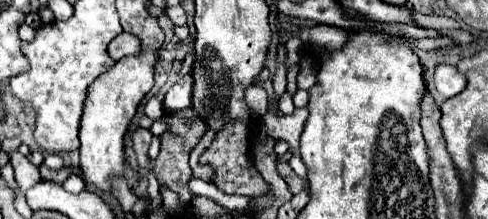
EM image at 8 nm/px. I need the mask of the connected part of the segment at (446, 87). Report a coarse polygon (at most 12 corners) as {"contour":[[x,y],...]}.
{"contour":[[439,65],[433,81],[445,97],[461,93],[467,85],[453,65]]}

